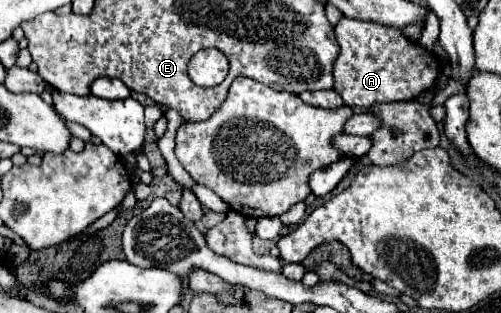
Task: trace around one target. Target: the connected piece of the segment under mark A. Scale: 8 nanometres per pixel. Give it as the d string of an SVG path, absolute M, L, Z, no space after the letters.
M342 17L338 21L338 25L334 27L334 31L336 31L336 41L340 45L340 53L338 53L338 59L334 61L334 71L332 71L334 73L334 91L344 99L346 105L368 109L374 103L412 101L412 99L418 99L422 93L436 87L440 71L442 71L440 59L434 53L430 53L428 49L414 43L412 39L408 39L402 29L392 27L392 25Z

